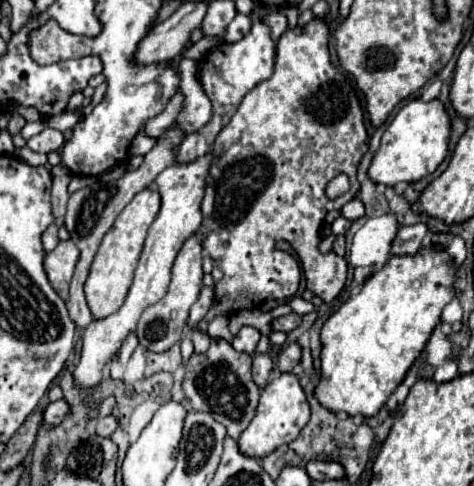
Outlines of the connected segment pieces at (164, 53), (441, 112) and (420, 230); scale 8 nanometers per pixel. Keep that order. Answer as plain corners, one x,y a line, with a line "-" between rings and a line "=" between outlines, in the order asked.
185,2
183,6
179,6
179,10
171,18
157,24
141,40
135,60
141,64
151,64
179,56
185,50
193,30
201,28
207,8
209,2
=
409,100
393,118
381,138
381,146
371,162
369,178
377,184
395,186
397,182
415,182
415,174
431,174
445,160
449,150
451,120
441,100
=
423,222
413,224
413,226
401,226
397,232
397,238
393,240
391,254
413,254
413,252
417,252
423,238
427,236
427,232
429,232
429,228

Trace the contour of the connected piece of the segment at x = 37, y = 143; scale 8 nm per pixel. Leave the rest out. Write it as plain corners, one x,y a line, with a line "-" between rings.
45,128
41,134
37,134
31,140
27,140
27,146
33,152
39,152
39,154
57,152
57,150
61,150
63,144
65,144
63,134
59,130
53,130
53,128

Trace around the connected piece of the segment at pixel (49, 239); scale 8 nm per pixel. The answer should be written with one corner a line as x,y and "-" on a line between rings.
51,224
45,232
43,232
43,248
45,252
51,252
57,244
59,244
59,238
57,238
57,224

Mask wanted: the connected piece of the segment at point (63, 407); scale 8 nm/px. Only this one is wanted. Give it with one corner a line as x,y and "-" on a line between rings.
57,400
57,402
49,402
47,408
45,408
45,414
43,414
43,420
51,426
57,426
61,424
71,412
71,406
67,400

